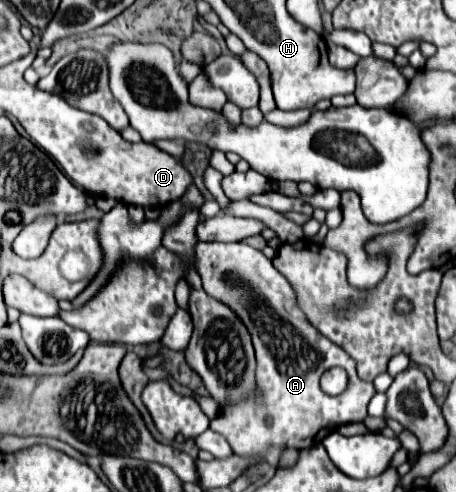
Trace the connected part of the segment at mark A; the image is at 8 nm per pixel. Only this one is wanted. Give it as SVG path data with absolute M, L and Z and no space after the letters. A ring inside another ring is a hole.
M198 242L196 268L206 294L226 304L242 320L256 350L256 378L262 390L260 400L246 400L244 404L236 404L236 408L224 408L210 420L210 428L228 440L234 454L246 458L256 456L276 466L286 448L310 448L316 436L318 442L322 442L342 424L362 422L366 418L366 406L376 392L374 384L360 380L354 360L332 340L320 336L308 322L298 306L294 288L274 268L272 260L242 242ZM334 366L348 372L350 386L340 396L324 396L320 376Z

